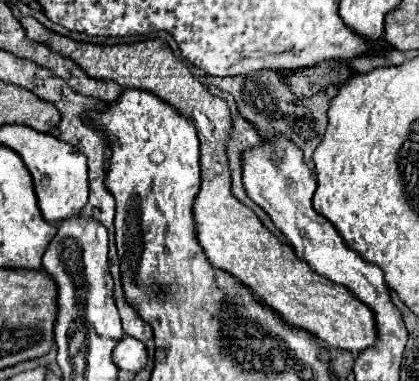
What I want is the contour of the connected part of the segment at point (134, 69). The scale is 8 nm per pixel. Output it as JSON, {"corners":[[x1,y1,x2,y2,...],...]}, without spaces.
{"corners":[[30,16,22,18,22,26,26,28,30,40,42,42,52,48,52,52,68,56,94,80,112,80,122,88,138,88,156,94,160,100,174,106,184,118,192,120,200,138,202,170,202,184,194,200,192,214,198,242,216,268,234,274,240,282,252,288,252,292,262,302,282,314,284,320,312,332,332,348,360,354,378,342,378,328,372,310,348,288,328,278,320,278,316,272,312,272,312,268,308,268,308,262,296,258,290,244,274,238,274,234,264,228,260,218,232,194,232,174,226,154,226,142,232,134,232,116,228,112,228,104,222,98,212,96,172,54,170,46,164,40,156,38,112,46,86,44,50,32]]}

